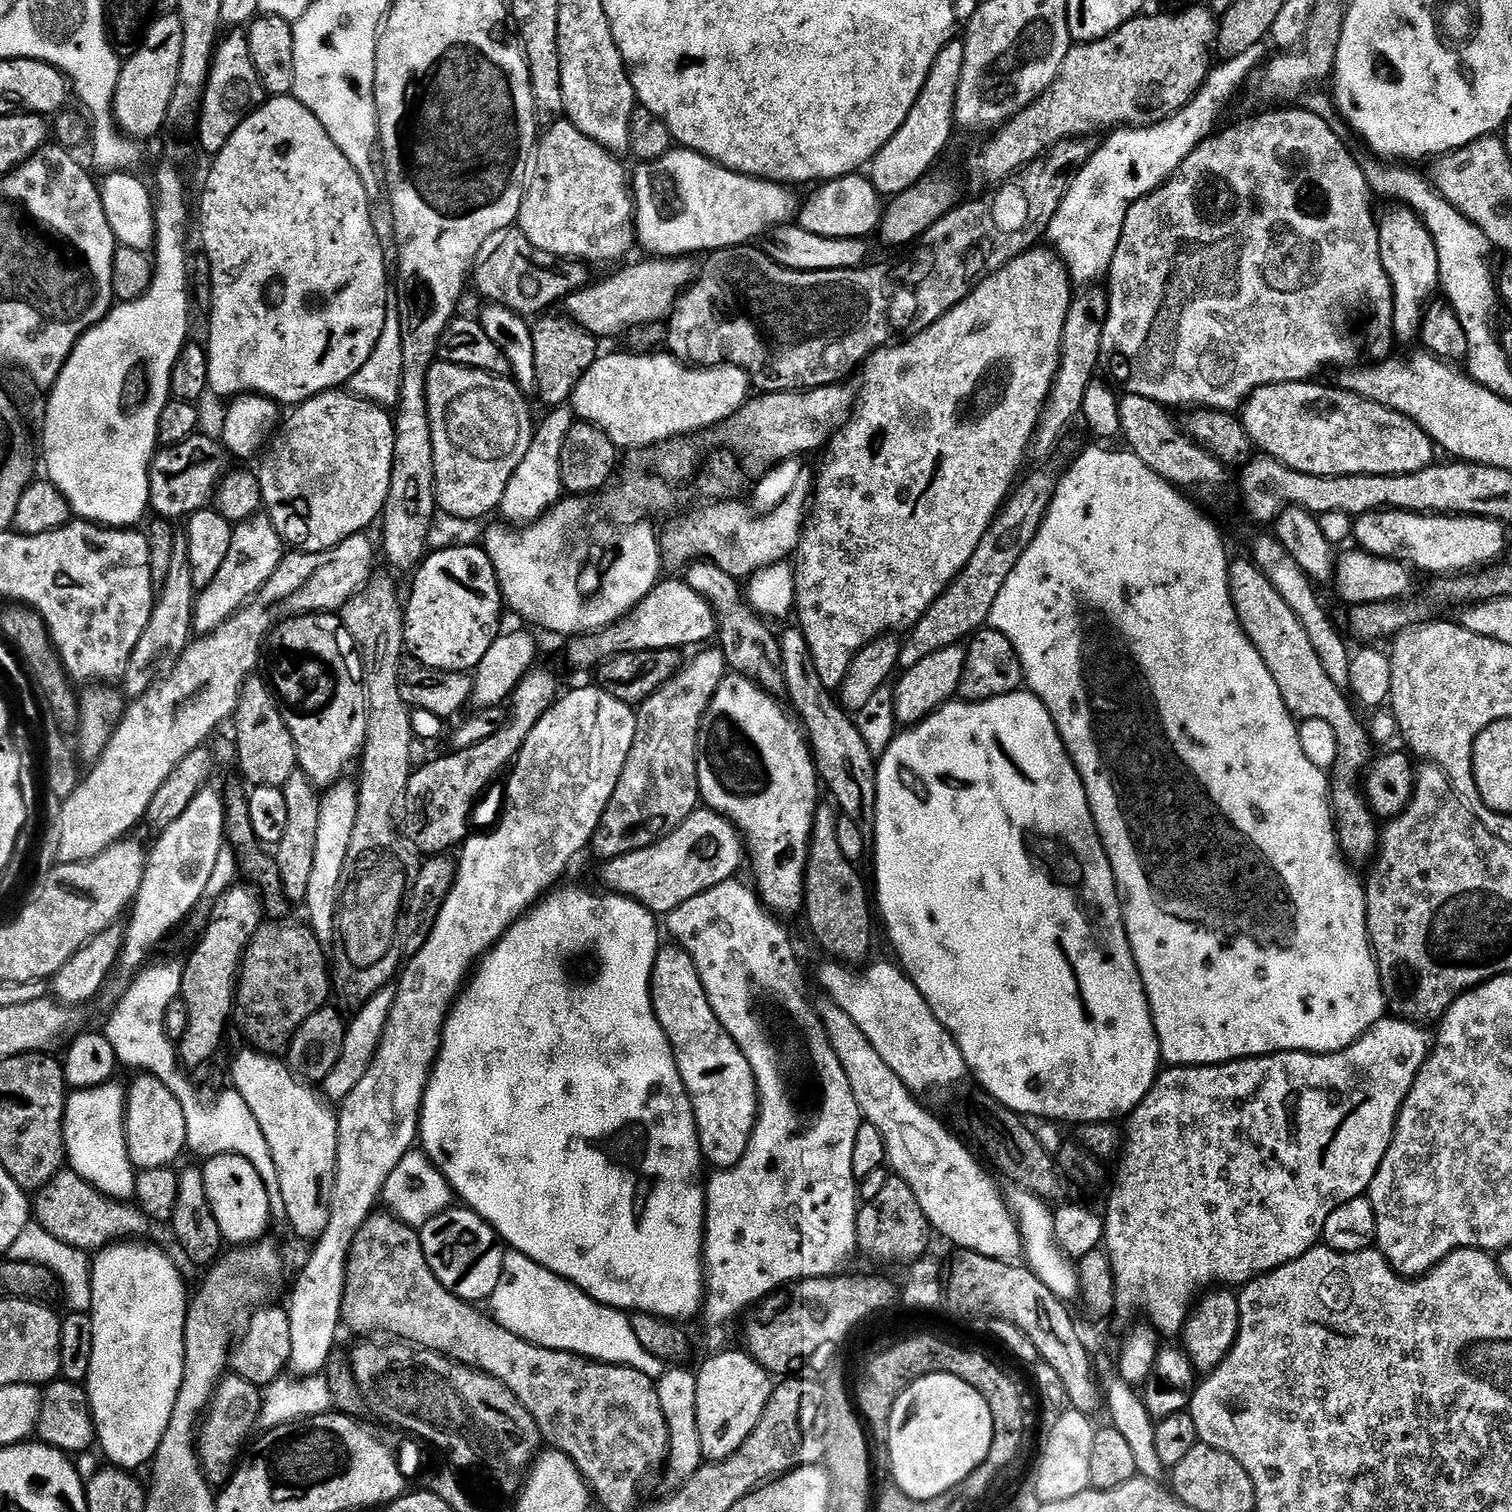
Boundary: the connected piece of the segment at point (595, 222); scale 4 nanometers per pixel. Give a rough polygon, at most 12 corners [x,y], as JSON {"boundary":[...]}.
{"boundary":[[566,118],[539,137],[518,227],[612,264],[638,235],[630,172]]}

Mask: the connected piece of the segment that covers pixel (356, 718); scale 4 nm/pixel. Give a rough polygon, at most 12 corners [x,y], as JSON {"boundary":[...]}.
{"boundary":[[296,614],[270,670],[299,771],[332,784],[364,751],[368,700],[336,614]]}

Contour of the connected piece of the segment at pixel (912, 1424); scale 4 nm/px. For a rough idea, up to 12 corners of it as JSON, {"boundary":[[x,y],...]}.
{"boundary":[[935,1372],[886,1417],[899,1491],[938,1498],[990,1454],[990,1406]]}

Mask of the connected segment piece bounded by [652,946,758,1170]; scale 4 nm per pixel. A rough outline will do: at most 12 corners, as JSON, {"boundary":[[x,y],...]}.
{"boundary":[[656,954],[654,1007],[716,1170],[746,1154],[758,1097],[696,963]]}

